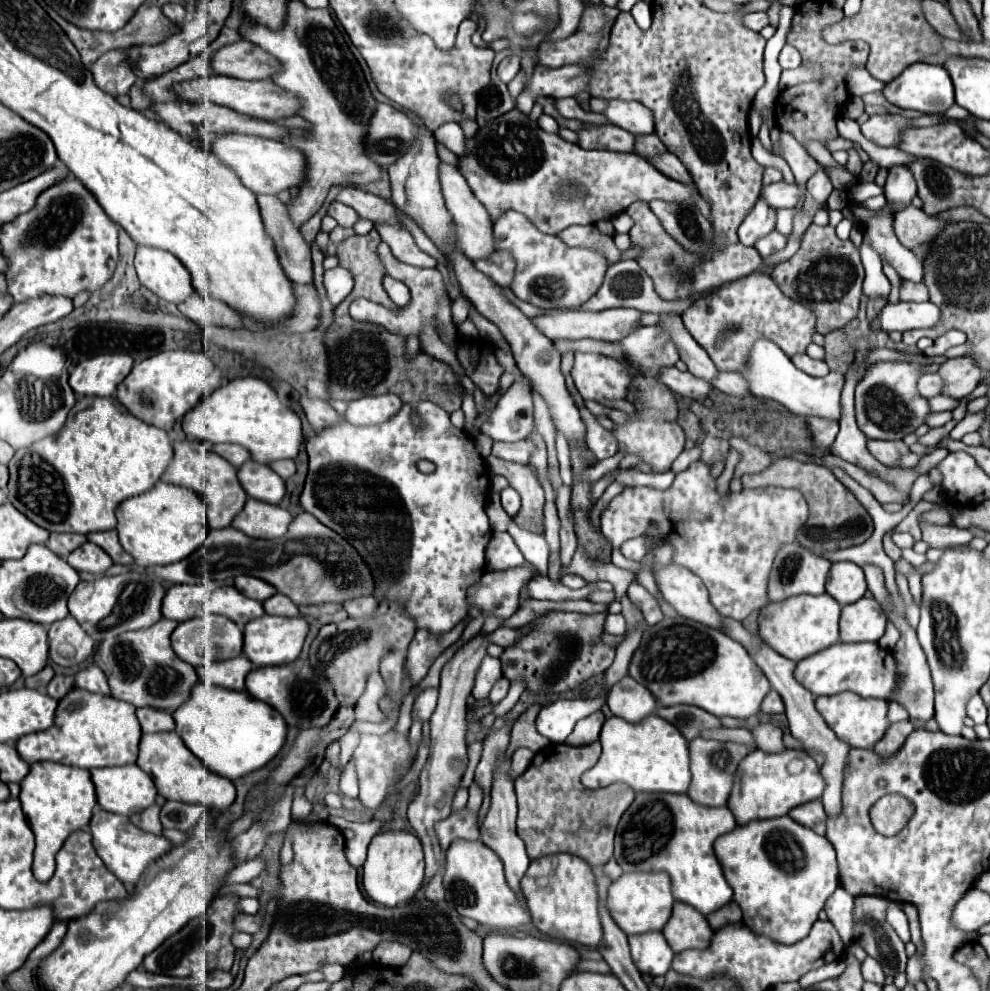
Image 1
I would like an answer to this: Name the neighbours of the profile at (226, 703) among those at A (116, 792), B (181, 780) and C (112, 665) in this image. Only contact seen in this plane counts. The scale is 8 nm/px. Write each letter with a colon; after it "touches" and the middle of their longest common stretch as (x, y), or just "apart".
A: apart
B: touches (187, 745)
C: touches (188, 698)

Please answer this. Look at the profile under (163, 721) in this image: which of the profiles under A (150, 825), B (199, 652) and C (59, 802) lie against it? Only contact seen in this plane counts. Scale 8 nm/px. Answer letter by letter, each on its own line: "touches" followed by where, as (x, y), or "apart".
A: apart
B: apart
C: apart

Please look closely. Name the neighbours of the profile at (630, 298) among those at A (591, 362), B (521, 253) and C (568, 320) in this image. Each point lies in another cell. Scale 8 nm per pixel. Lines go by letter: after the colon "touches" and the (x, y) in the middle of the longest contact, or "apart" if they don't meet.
A: apart
B: touches (597, 289)
C: touches (610, 308)

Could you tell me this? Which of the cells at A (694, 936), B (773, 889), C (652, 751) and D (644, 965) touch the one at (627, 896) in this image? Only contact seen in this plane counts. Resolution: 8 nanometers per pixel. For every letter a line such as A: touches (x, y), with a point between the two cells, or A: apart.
A: touches (669, 917)
B: apart
C: apart
D: touches (645, 932)

